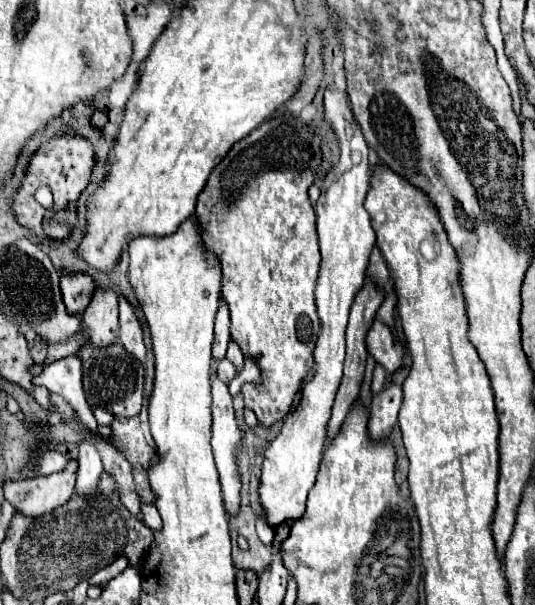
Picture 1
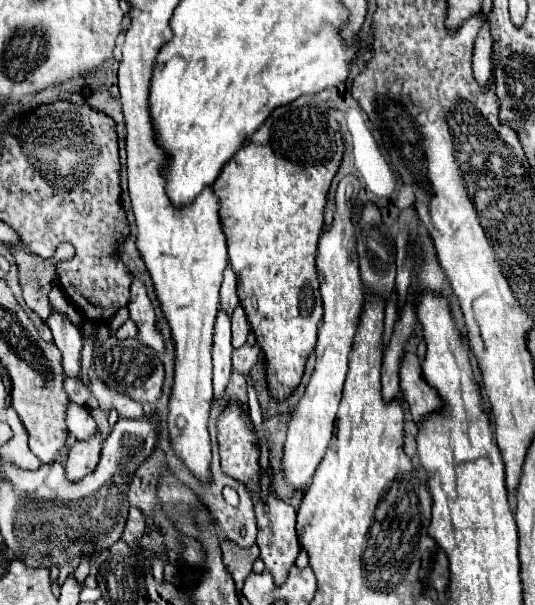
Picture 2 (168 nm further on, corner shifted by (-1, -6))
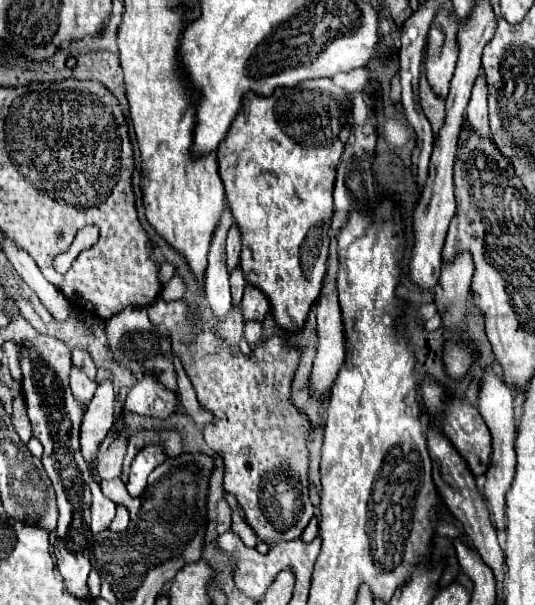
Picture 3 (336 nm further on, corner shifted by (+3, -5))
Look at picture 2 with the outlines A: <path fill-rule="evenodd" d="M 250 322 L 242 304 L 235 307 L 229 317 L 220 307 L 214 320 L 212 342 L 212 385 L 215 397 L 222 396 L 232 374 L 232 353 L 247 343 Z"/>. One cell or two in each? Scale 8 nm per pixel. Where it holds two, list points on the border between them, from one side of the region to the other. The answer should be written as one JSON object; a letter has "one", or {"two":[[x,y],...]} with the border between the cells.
{"A":{"two":[[230,317],[231,344],[234,348]]}}

